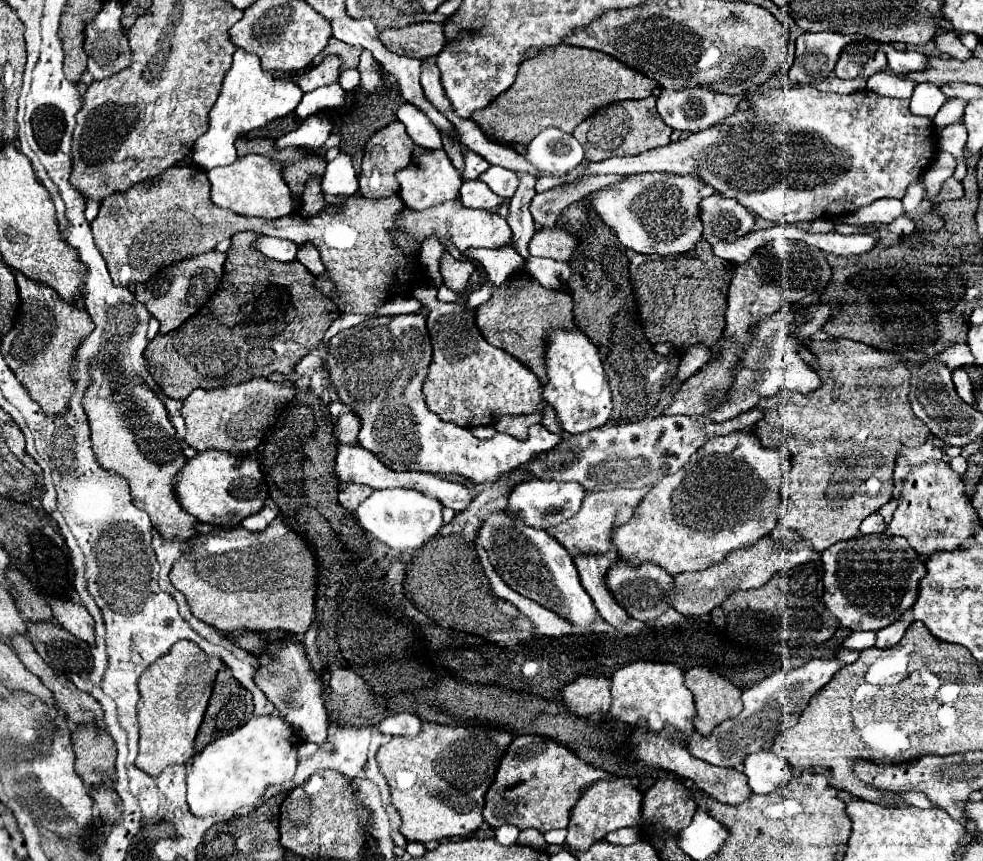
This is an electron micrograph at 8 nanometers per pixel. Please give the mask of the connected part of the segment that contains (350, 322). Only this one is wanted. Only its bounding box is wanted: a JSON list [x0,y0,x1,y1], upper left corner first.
[323,314,370,344]

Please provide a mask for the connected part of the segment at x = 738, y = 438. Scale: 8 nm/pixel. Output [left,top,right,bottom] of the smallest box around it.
[611,429,789,577]

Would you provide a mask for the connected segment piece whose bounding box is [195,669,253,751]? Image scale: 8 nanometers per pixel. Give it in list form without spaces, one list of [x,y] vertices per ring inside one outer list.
[[[229,669],[219,671],[205,719],[195,739],[195,751],[205,749],[213,739],[227,735],[253,717],[253,695],[237,683]]]

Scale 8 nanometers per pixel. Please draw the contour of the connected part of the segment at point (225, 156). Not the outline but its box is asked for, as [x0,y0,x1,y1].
[193,49,303,171]

